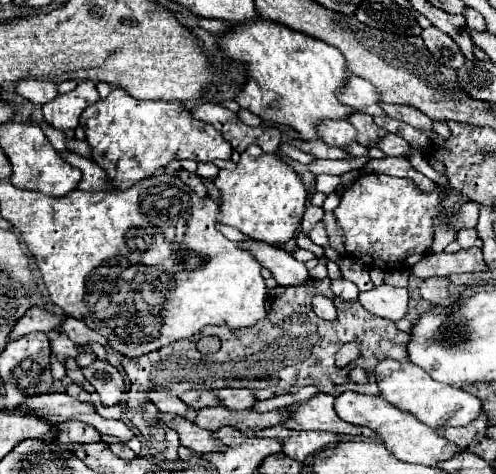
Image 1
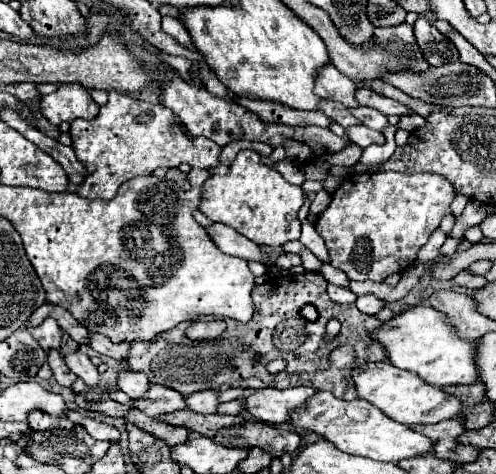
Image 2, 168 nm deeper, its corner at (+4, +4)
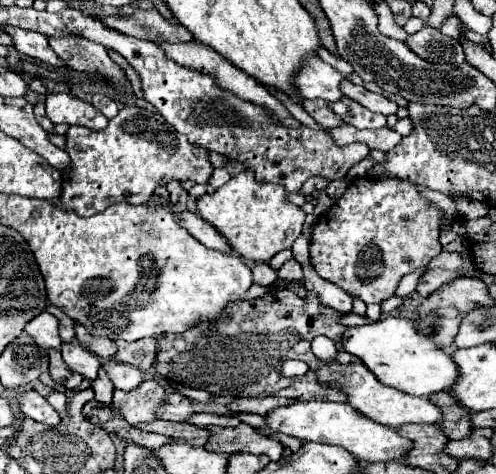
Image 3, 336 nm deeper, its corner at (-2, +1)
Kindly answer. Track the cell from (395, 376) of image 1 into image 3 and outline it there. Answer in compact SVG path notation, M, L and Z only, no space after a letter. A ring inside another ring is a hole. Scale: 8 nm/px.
M326 363L318 371L318 379L342 387L348 393L348 403L354 409L386 427L398 429L406 423L440 423L440 407L436 407L428 397L414 397L404 391L394 391L394 387L384 387L384 383L380 383L380 379L376 379L372 371L368 371L368 367L364 365Z

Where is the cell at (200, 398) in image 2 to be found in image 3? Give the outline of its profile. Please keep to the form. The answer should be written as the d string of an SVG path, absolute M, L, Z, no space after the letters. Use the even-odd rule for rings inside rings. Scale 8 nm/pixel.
M180 391L168 393L164 407L160 407L160 411L158 411L158 415L160 415L162 419L168 419L168 421L186 421L186 419L190 419L194 413L196 413L194 401L188 399L186 395L182 395Z

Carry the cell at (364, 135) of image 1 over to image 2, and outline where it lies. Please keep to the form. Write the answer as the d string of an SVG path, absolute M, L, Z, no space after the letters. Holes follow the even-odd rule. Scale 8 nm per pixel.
M320 100L318 104L318 110L322 110L330 120L338 122L340 126L348 128L348 126L354 126L354 124L360 124L360 120L354 120L354 116L350 116L350 110L334 100Z

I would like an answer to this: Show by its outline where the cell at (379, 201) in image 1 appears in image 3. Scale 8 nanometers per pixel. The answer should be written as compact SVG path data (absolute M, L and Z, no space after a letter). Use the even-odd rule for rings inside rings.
M358 177L334 203L334 207L316 223L314 239L310 243L312 265L322 279L342 287L350 295L358 295L364 303L382 303L394 295L400 279L406 273L422 269L432 257L442 251L442 245L438 241L440 215L442 213L436 203L428 201L418 191L418 185L408 179Z

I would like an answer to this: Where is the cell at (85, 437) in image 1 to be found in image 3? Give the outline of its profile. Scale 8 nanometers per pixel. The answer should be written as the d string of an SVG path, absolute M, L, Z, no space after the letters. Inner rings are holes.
M26 391L18 397L18 407L20 411L38 421L38 423L44 423L48 427L56 427L60 423L61 418L59 413L56 413L56 409L46 401L46 397L38 395L36 391Z

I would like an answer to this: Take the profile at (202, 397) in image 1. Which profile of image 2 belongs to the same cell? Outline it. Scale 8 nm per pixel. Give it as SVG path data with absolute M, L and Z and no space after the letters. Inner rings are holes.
M150 384L146 394L142 398L134 400L134 408L144 412L148 418L156 418L160 414L182 410L184 408L182 400L184 400L184 396L180 392L174 392L160 384Z

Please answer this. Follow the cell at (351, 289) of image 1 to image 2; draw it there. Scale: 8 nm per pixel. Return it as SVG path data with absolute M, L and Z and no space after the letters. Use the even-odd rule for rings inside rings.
M328 284L328 296L332 302L338 302L338 304L352 304L356 302L356 294L350 292L348 288L340 288L340 286L334 286L334 284Z

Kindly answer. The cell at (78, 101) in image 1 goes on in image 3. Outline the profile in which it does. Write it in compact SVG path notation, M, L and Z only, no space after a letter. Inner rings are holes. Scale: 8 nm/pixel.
M50 93L46 95L46 117L52 123L68 123L68 125L84 125L88 129L100 131L108 125L108 119L78 97L68 93Z

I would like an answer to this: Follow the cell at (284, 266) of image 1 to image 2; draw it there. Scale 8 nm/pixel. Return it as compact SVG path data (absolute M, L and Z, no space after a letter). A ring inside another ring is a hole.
M212 224L206 228L208 236L212 238L212 242L230 256L238 256L244 260L258 260L262 262L266 258L266 254L260 250L258 244L250 242L248 238L244 238L242 234L238 234L234 228L226 226L226 224Z

